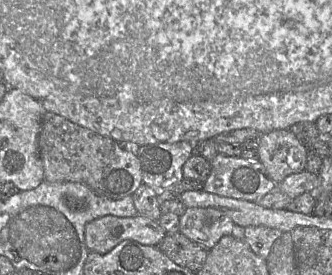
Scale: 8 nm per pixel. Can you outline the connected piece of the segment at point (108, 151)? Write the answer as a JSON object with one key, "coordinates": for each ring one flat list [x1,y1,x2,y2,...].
{"coordinates":[[46,111,43,115,38,147,44,166,44,179,48,182,83,183,97,194,111,199,132,195,143,183,141,163,136,154,122,149,112,138,56,113]]}

